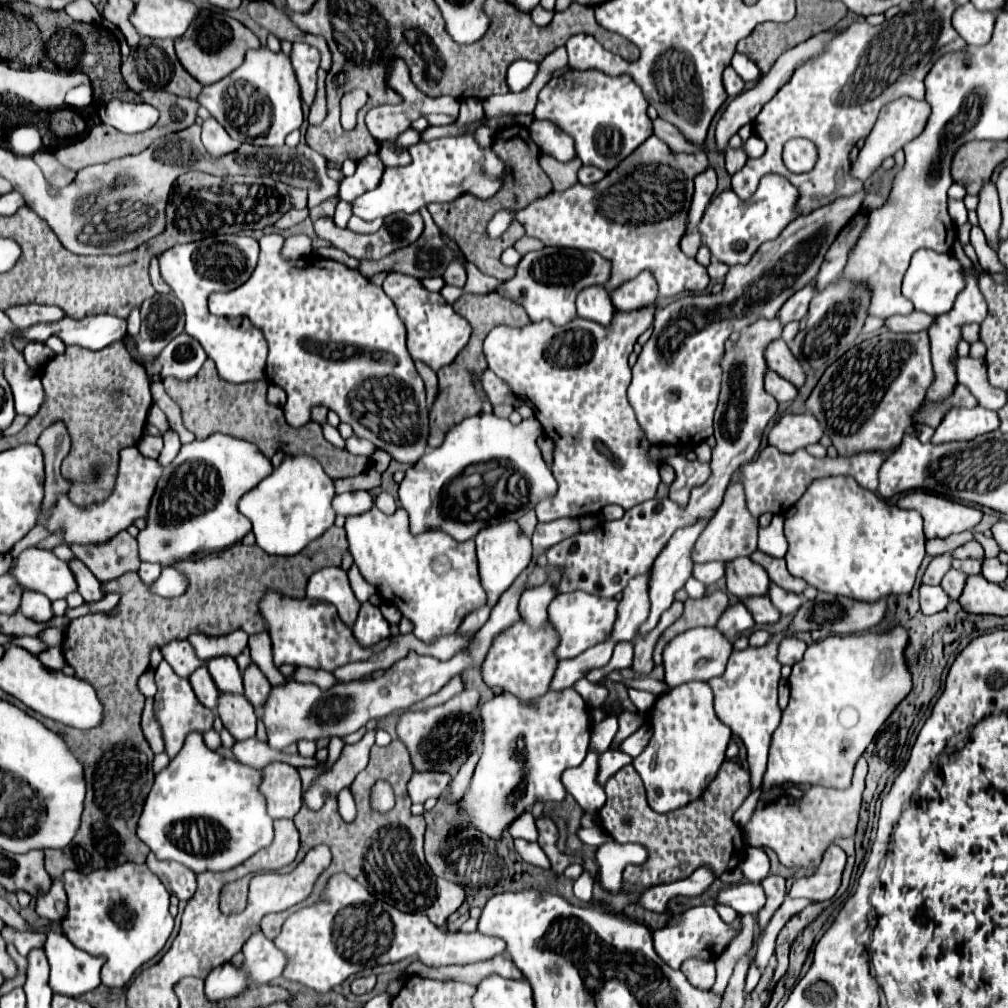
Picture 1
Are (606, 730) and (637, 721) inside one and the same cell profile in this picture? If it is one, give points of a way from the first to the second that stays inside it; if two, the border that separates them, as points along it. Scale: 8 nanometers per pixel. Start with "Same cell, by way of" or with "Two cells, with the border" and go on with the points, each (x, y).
Two cells, with the border (612, 748), (614, 738), (616, 737), (616, 734), (619, 730), (619, 722), (617, 716)

